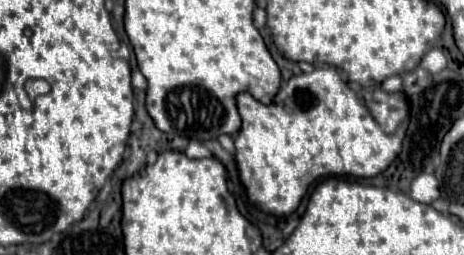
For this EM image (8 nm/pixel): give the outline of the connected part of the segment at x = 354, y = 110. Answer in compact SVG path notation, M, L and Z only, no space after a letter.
M320 67L320 69L314 69L312 73L300 73L300 75L294 75L286 81L284 87L280 87L278 95L274 97L274 101L270 105L264 105L260 101L256 101L250 93L238 93L236 95L236 105L240 109L240 117L242 117L242 127L240 131L234 135L234 147L236 147L236 153L234 153L234 159L236 159L236 167L238 167L238 175L240 175L240 181L246 189L246 195L248 195L248 201L252 205L256 205L260 211L264 213L270 213L270 215L290 215L298 205L300 205L300 199L304 197L306 189L310 187L310 183L314 183L316 179L320 177L326 177L326 175L352 175L352 177L374 177L378 175L380 171L384 171L394 159L396 155L400 153L402 149L402 137L406 133L406 127L408 127L408 103L404 99L404 93L392 93L388 97L384 97L382 93L382 121L376 123L374 117L370 115L368 107L364 105L364 101L348 87L346 81L342 81L340 73L334 69L334 67Z

